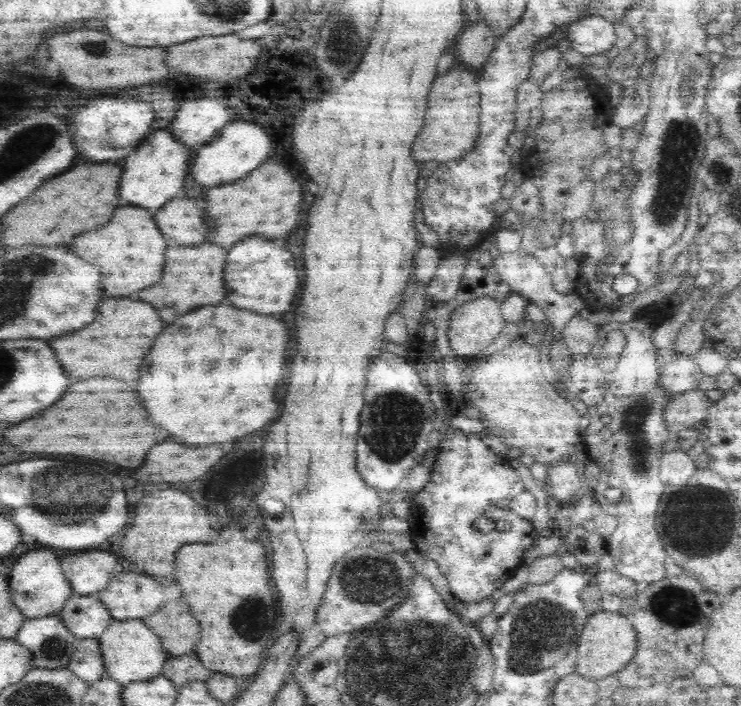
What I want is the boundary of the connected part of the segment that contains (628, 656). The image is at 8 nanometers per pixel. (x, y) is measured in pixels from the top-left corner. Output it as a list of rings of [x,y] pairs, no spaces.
[[[598,611],[588,617],[578,641],[575,673],[598,680],[621,672],[636,655],[638,638],[633,624],[621,613]]]

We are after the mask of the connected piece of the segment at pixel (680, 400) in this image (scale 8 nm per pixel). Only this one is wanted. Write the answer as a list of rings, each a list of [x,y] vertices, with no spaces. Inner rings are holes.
[[[694,389],[678,393],[668,403],[665,413],[668,429],[678,433],[687,428],[694,429],[702,422],[706,411],[713,405],[705,391]]]

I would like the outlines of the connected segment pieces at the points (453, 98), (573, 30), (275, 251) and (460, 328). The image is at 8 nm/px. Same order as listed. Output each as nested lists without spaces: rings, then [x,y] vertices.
[[[456,64],[446,73],[437,76],[428,94],[426,124],[412,144],[412,154],[416,160],[460,159],[474,148],[480,132],[480,91],[478,79],[466,71],[463,65]]]
[[[600,15],[582,16],[565,31],[571,49],[583,55],[605,54],[615,45],[614,25]]]
[[[254,236],[242,240],[240,244],[234,244],[234,248],[228,250],[228,264],[232,266],[224,268],[224,302],[258,314],[280,314],[290,310],[296,290],[300,288],[300,278],[296,270],[296,260],[288,250],[278,248],[266,238]]]
[[[489,296],[476,298],[456,308],[447,335],[458,356],[476,356],[503,331],[506,324],[500,303]]]

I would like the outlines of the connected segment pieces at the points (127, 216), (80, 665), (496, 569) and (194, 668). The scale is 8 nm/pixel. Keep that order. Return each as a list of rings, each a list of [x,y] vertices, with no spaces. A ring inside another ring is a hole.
[[[121,205],[115,208],[106,226],[76,236],[72,242],[72,250],[82,260],[102,268],[100,284],[108,296],[126,296],[130,292],[136,294],[136,290],[148,288],[160,280],[166,240],[158,232],[152,212],[142,207]]]
[[[94,638],[81,640],[67,668],[89,685],[107,677],[99,641]]]
[[[451,428],[443,434],[440,450],[428,484],[413,496],[409,533],[415,548],[439,566],[453,596],[478,602],[505,589],[507,580],[522,566],[524,552],[534,544],[532,524],[506,502],[524,492],[524,482],[505,456],[496,454],[474,433]],[[482,516],[507,520],[511,528],[500,534],[496,529],[478,533],[472,526]]]
[[[193,653],[184,654],[178,657],[170,657],[164,666],[163,675],[168,678],[177,688],[182,688],[190,681],[206,681],[213,676],[202,661]]]

